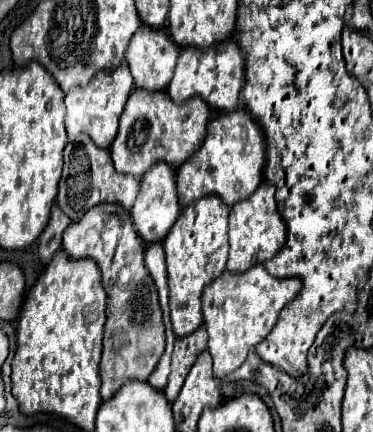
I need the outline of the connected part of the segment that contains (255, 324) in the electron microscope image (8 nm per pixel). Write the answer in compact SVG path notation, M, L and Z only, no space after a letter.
M257 264L243 274L225 272L205 288L201 296L203 322L209 334L209 352L217 378L225 378L243 364L249 350L265 340L269 328L277 322L277 312L281 312L297 292L301 292L301 280L277 280L275 276L269 276L263 264Z

